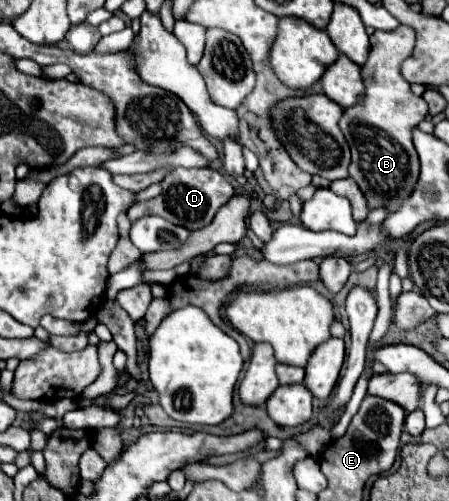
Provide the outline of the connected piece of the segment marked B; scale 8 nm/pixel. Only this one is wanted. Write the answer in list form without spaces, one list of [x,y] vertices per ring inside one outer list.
[[[404,24],[392,32],[376,30],[370,36],[372,50],[368,62],[362,66],[366,96],[360,104],[346,108],[340,120],[340,130],[352,150],[352,164],[348,168],[350,178],[356,180],[370,210],[384,208],[388,214],[394,214],[412,194],[420,176],[420,162],[410,132],[428,114],[428,104],[424,98],[412,94],[410,82],[400,72],[402,62],[414,50],[414,42],[414,28]]]

